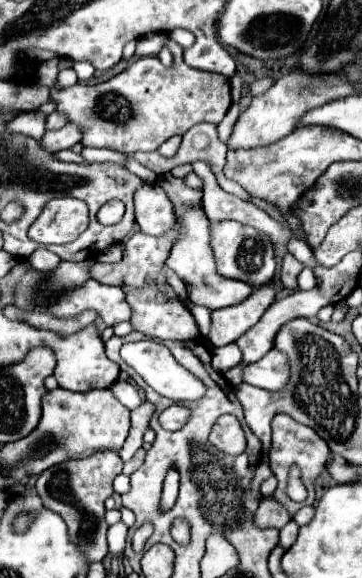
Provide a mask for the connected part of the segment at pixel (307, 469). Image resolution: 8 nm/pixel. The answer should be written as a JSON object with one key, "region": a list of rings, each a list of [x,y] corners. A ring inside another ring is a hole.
{"region":[[[285,413],[275,415],[275,419],[273,419],[273,445],[269,449],[269,467],[271,467],[273,475],[277,477],[279,485],[277,485],[275,493],[273,493],[273,499],[287,509],[289,517],[293,517],[301,507],[315,503],[315,487],[313,485],[315,485],[315,479],[323,473],[327,459],[329,459],[329,445],[313,429],[309,429],[307,425],[297,423],[295,419],[291,419]],[[291,465],[297,465],[301,469],[303,483],[307,485],[307,491],[309,491],[309,495],[307,495],[307,499],[303,503],[295,503],[285,495],[285,485],[287,485],[287,475],[289,475]]]}

